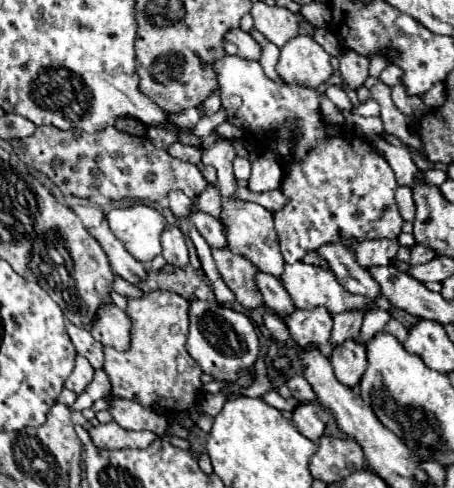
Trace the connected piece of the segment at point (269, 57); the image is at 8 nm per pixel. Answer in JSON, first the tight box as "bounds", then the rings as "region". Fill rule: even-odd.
{"bounds":[251,29,281,83],"region":[[[251,29],[251,35],[263,45],[263,53],[261,53],[259,63],[261,63],[263,71],[265,71],[265,75],[267,75],[271,81],[281,83],[281,77],[279,77],[277,71],[275,71],[275,63],[277,63],[277,57],[279,57],[279,49],[277,49],[275,45],[271,45],[271,43],[269,43],[261,33],[257,33],[255,29]]]}

